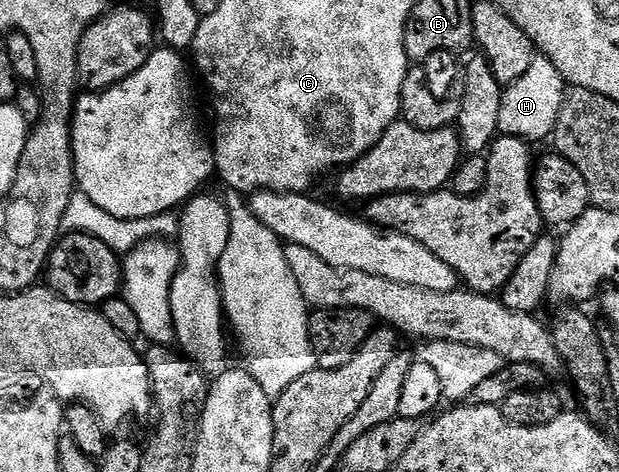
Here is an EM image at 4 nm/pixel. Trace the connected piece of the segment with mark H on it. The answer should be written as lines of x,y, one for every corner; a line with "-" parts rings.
535,56
532,67
516,79
516,83
505,86
502,90
502,102
500,103
500,127
499,134
508,137
519,137
531,143
537,143
551,136
556,127
556,119
560,115
560,107
564,103
567,91
566,80
548,63
544,56

